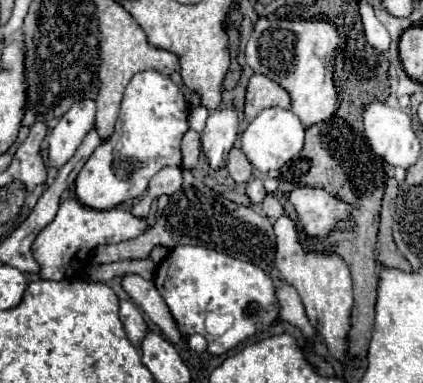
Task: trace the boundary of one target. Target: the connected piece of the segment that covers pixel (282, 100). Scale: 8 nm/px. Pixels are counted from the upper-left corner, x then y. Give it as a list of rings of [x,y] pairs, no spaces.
[[[253,75],[245,93],[245,119],[253,121],[267,107],[291,107],[291,99],[283,87],[265,75]]]

